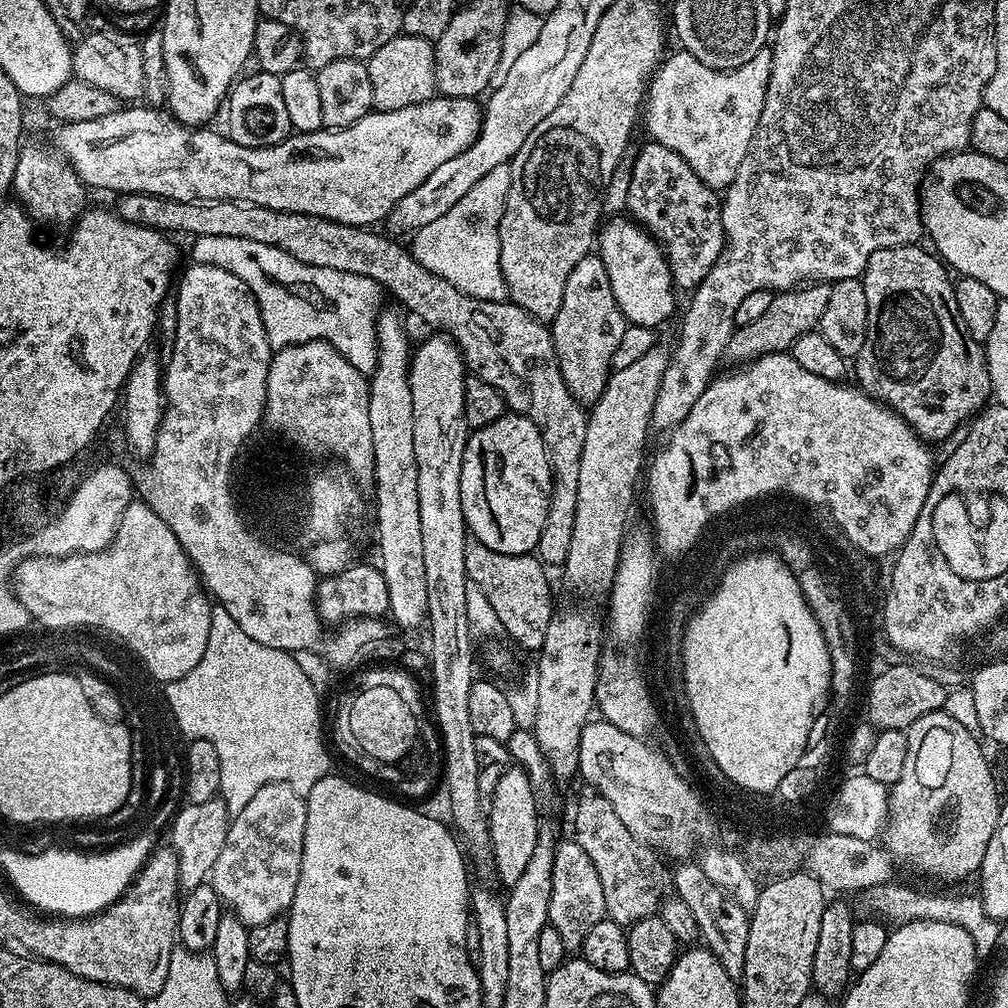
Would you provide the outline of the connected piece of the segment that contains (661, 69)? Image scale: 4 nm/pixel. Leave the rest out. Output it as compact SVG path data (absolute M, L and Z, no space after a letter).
M765 46L758 50L754 58L750 58L750 62L729 72L702 66L698 58L683 50L676 50L676 53L670 56L657 67L647 85L642 124L648 127L648 132L652 135L649 137L655 143L674 150L674 154L683 158L690 170L694 170L694 174L698 174L698 178L706 182L706 186L717 190L727 189L728 184L734 182L734 174L738 174L738 166L742 166L742 158L746 158L746 150L750 150L754 130L760 121L772 69L771 47Z

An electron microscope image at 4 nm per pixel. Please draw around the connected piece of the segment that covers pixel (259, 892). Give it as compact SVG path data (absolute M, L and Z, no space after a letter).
M274 782L262 786L246 807L231 817L226 834L226 846L222 846L222 854L218 854L218 862L214 862L210 883L220 895L221 901L230 907L231 915L236 916L249 928L262 926L262 922L270 922L283 917L294 902L294 890L298 890L298 874L302 874L302 846L306 838L306 800L296 793L294 786Z

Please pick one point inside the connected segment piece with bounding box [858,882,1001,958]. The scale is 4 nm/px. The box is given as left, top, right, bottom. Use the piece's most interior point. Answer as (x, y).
(890, 903)

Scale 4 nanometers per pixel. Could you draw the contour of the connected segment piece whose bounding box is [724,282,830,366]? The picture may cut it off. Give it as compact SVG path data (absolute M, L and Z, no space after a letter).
M812 282L807 286L790 288L787 292L775 293L770 307L759 318L739 325L733 332L724 351L724 360L732 363L732 366L743 366L763 356L769 356L771 352L788 352L802 334L819 329L822 310L826 310L829 298L830 287L824 282Z

